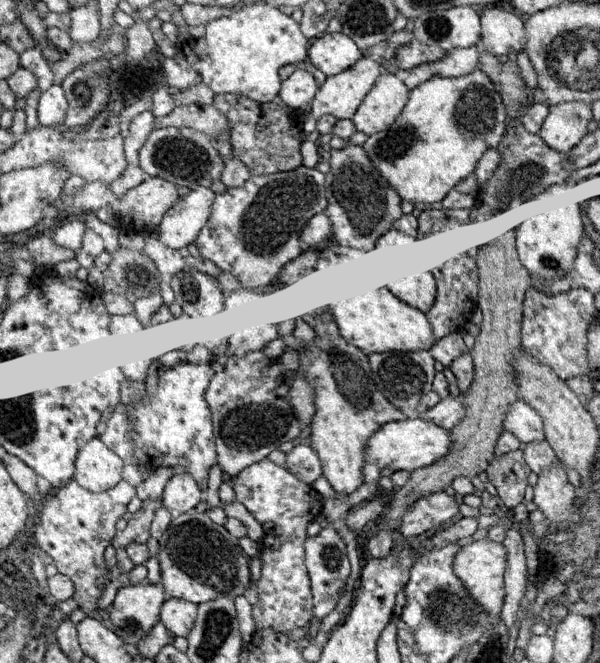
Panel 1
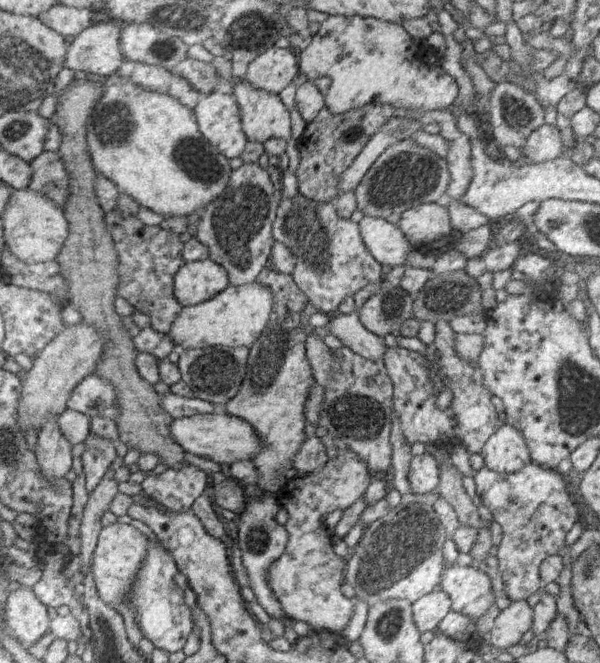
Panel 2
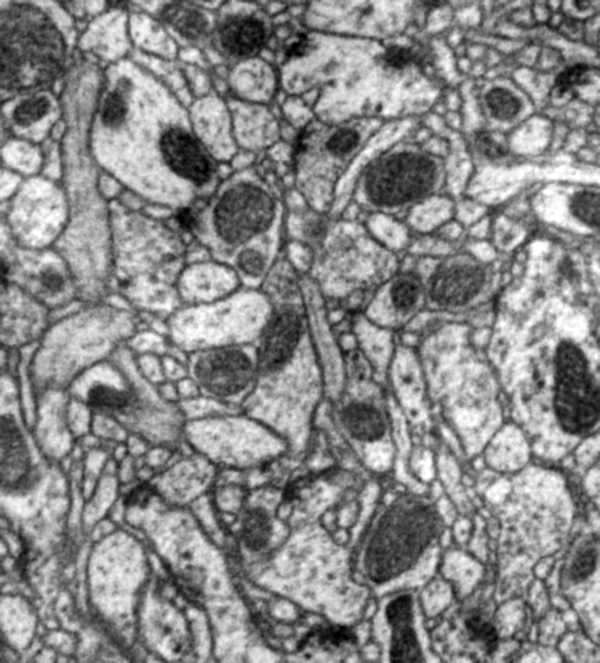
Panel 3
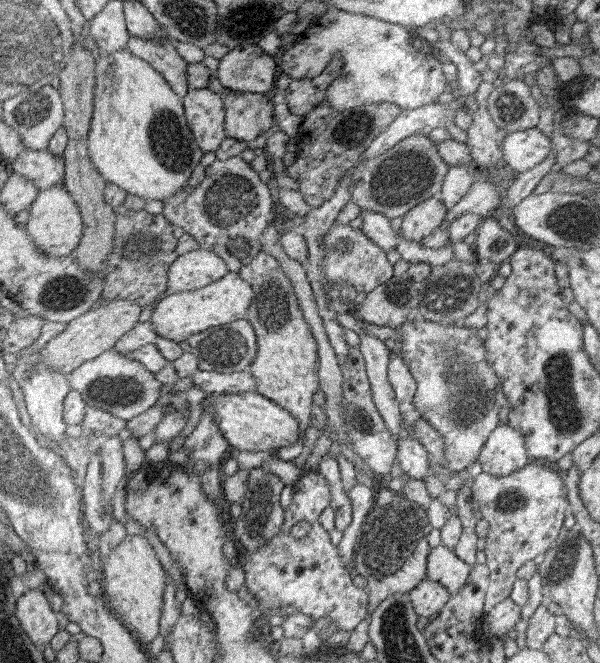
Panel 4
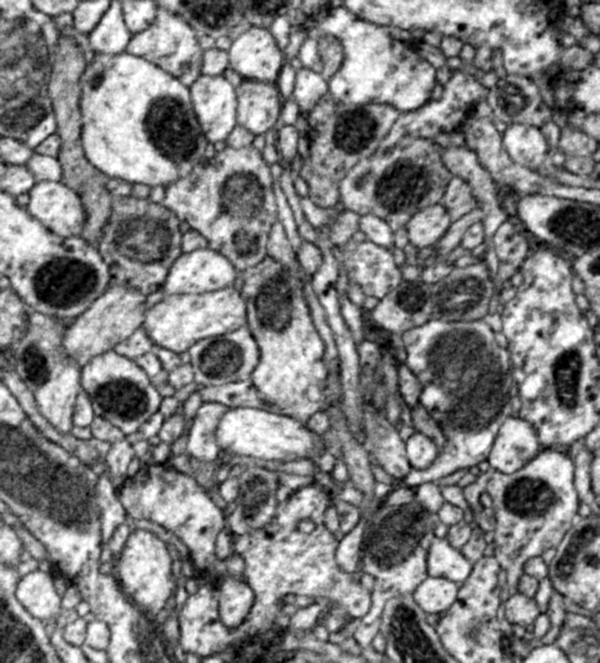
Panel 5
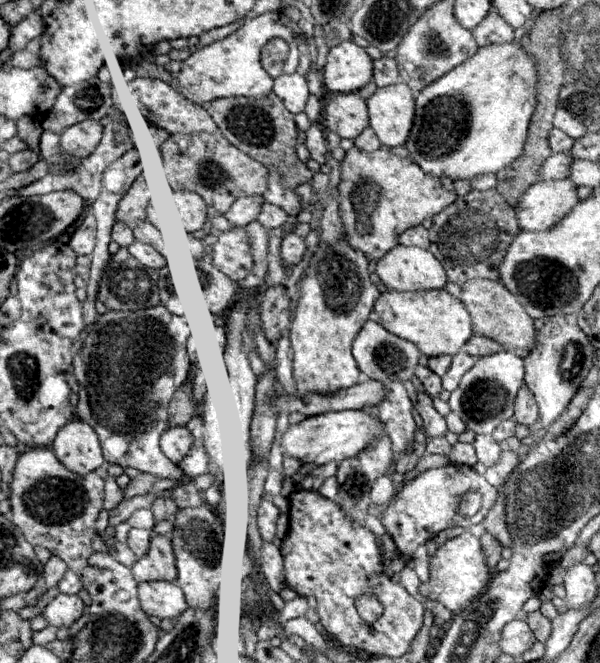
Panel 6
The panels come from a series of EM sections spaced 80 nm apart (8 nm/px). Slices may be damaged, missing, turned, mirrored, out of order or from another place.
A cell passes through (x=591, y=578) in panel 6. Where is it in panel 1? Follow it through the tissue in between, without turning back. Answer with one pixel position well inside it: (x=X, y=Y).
(x=571, y=644)

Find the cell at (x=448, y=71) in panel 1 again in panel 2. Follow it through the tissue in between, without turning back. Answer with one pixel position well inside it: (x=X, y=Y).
(x=155, y=78)

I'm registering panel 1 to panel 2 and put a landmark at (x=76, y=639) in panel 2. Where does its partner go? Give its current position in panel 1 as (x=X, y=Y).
(x=518, y=659)

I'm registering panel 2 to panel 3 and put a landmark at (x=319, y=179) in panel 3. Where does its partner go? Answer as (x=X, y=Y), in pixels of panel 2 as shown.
(x=319, y=174)

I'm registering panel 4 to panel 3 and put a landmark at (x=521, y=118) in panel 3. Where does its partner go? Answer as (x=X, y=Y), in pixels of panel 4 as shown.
(x=524, y=128)

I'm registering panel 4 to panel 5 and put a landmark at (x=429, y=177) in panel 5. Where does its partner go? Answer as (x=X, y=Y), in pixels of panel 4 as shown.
(x=427, y=170)

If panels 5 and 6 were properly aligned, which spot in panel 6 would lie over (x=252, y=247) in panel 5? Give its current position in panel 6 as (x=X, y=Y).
(x=359, y=241)

